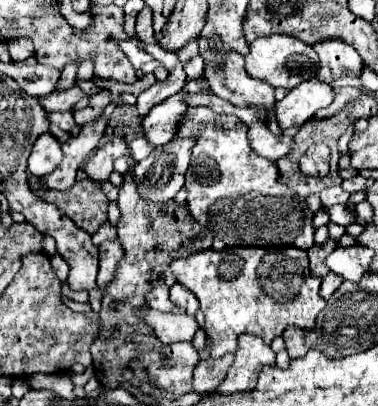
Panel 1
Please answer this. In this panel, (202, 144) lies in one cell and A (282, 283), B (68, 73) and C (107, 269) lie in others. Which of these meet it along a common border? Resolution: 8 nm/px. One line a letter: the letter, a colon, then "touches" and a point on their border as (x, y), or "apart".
A: touches (267, 247)
B: apart
C: apart

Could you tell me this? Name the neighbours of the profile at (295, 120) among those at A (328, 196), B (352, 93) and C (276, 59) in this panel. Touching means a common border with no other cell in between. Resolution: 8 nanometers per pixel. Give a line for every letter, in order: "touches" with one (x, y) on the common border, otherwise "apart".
A: apart
B: touches (328, 105)
C: touches (303, 81)

